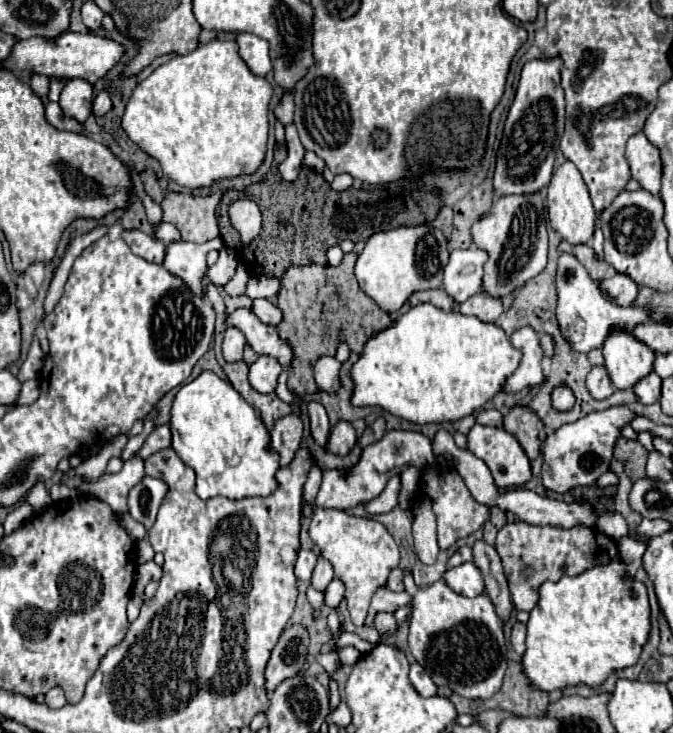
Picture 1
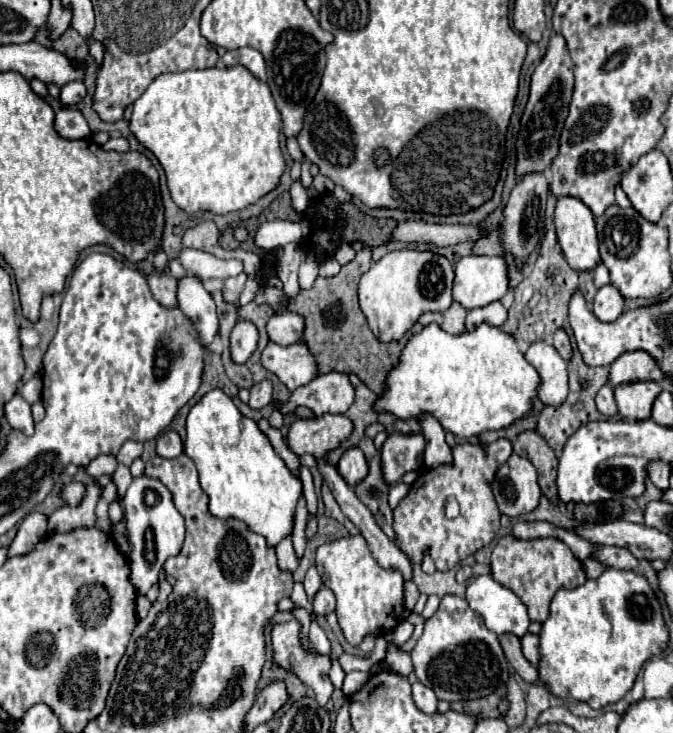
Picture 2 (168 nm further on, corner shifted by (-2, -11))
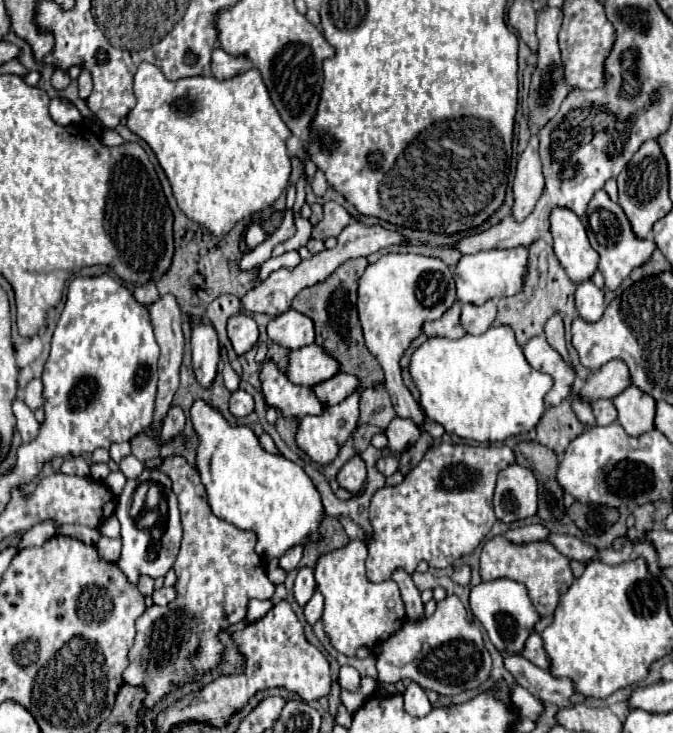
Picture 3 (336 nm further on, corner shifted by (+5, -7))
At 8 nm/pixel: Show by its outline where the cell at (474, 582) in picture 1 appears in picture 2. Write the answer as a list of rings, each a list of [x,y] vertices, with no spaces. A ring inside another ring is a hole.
[[[492,575],[476,577],[468,583],[468,605],[484,619],[486,627],[498,635],[512,633],[522,639],[528,631],[530,617],[522,599],[508,587],[492,579]]]

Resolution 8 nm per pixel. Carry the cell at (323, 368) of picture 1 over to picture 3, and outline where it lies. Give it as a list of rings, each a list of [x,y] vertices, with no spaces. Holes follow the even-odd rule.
[[[337,373],[337,375],[333,375],[331,379],[313,385],[311,391],[315,393],[315,397],[317,397],[323,405],[337,405],[337,403],[341,403],[347,395],[351,395],[355,387],[359,387],[355,375]]]

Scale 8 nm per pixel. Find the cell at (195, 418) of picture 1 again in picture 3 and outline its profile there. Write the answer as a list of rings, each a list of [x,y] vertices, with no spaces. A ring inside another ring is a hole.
[[[197,399],[193,403],[191,423],[199,437],[195,463],[197,463],[197,471],[201,475],[201,483],[207,489],[207,499],[209,499],[211,511],[219,519],[233,523],[237,529],[253,531],[257,535],[255,551],[257,551],[257,555],[261,555],[261,559],[269,561],[273,557],[281,557],[289,547],[293,547],[297,543],[307,543],[307,541],[319,539],[317,529],[319,529],[319,521],[323,517],[321,497],[319,497],[319,491],[315,489],[313,481],[309,479],[309,475],[297,463],[287,461],[281,455],[267,453],[259,445],[257,435],[249,427],[229,423],[217,407],[209,405],[203,399]]]

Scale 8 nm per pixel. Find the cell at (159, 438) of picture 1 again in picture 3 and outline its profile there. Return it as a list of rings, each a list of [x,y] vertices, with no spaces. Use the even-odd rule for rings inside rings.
[[[171,407],[165,421],[163,421],[163,427],[161,427],[161,435],[159,435],[159,441],[161,445],[167,445],[173,437],[179,435],[179,431],[183,429],[185,425],[185,415],[179,407]]]

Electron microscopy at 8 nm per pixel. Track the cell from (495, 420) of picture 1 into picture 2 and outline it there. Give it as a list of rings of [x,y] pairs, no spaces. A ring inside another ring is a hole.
[[[498,439],[494,443],[476,447],[478,455],[468,455],[466,459],[466,469],[470,471],[464,471],[462,445],[458,445],[458,451],[460,453],[456,455],[456,447],[452,447],[452,465],[440,465],[422,473],[412,483],[410,493],[392,511],[392,527],[400,551],[404,551],[412,563],[422,563],[424,555],[428,553],[438,571],[450,571],[468,555],[488,545],[500,531],[500,511],[494,501],[492,479],[512,455],[512,443],[508,439]],[[448,497],[456,497],[460,503],[460,515],[450,521],[444,515],[444,501]]]

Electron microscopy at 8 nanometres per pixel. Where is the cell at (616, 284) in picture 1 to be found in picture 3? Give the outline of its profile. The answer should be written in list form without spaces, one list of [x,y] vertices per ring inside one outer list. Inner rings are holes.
[[[591,279],[583,281],[575,293],[575,305],[579,317],[585,321],[599,321],[605,311],[605,293]]]

